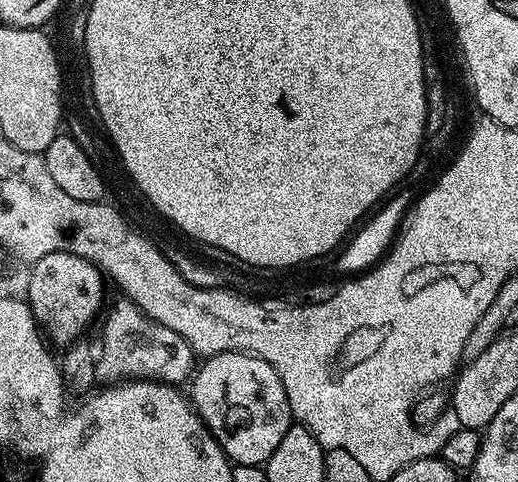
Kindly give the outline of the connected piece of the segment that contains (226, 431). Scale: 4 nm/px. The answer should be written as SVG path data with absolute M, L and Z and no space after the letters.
M216 352L201 364L190 380L190 399L196 413L233 465L267 465L270 454L294 423L282 378L270 362L249 352Z

